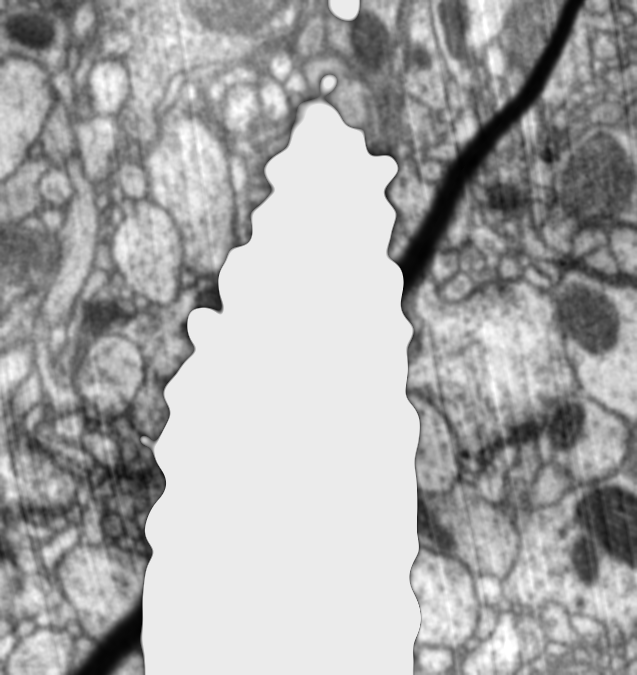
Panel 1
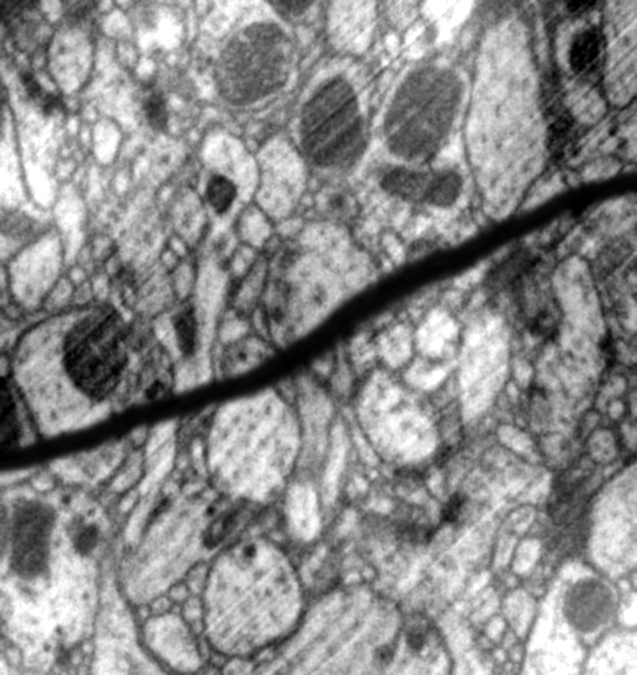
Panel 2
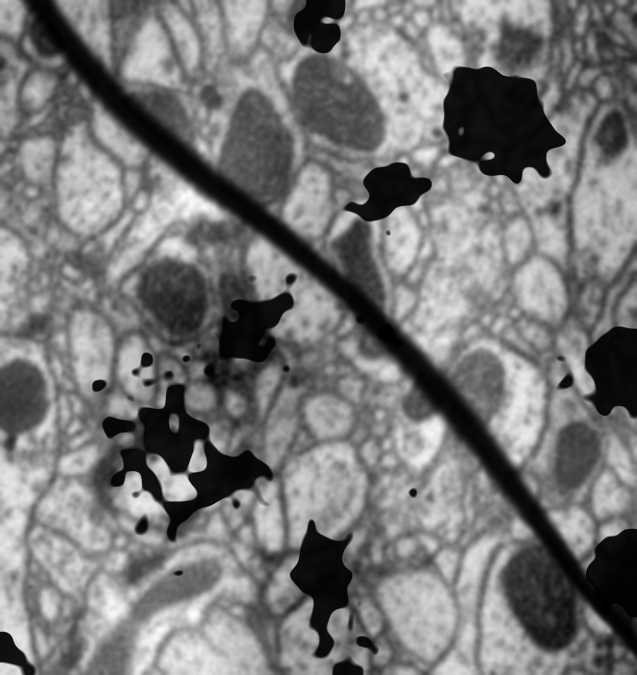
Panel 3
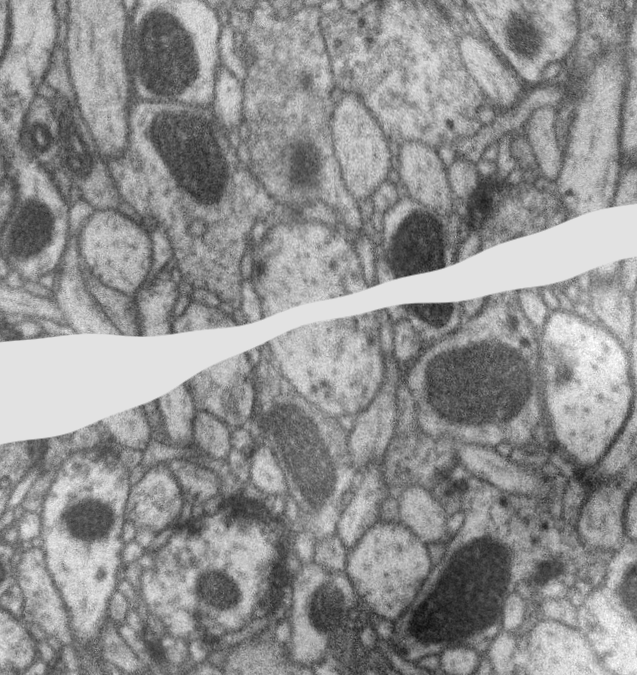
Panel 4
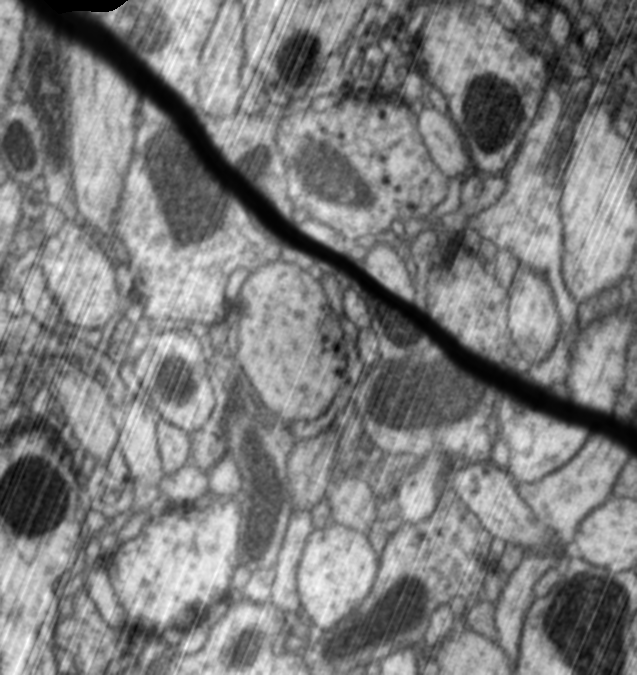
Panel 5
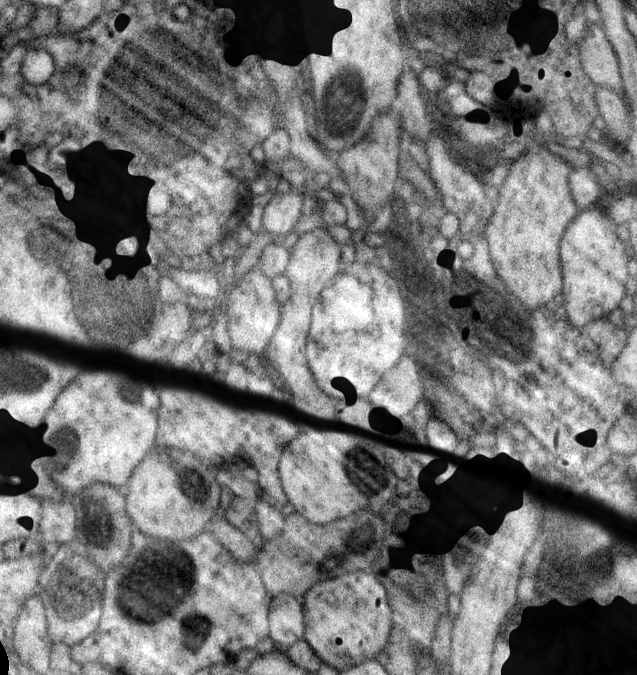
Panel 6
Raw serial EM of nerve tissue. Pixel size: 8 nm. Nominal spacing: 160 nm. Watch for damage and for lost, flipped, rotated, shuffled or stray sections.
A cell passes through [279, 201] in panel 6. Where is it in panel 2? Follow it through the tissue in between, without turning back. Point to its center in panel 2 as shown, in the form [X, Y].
[255, 229]

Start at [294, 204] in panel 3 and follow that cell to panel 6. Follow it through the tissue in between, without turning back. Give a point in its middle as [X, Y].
[314, 261]

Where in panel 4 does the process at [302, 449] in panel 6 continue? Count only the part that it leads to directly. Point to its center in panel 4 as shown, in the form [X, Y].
[387, 568]

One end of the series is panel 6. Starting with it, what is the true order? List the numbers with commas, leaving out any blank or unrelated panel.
6, 1, 2, 3, 5, 4

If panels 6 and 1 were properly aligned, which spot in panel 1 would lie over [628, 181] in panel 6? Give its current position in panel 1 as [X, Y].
[102, 186]

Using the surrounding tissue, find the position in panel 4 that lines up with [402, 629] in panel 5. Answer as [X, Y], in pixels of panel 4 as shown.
[464, 617]

